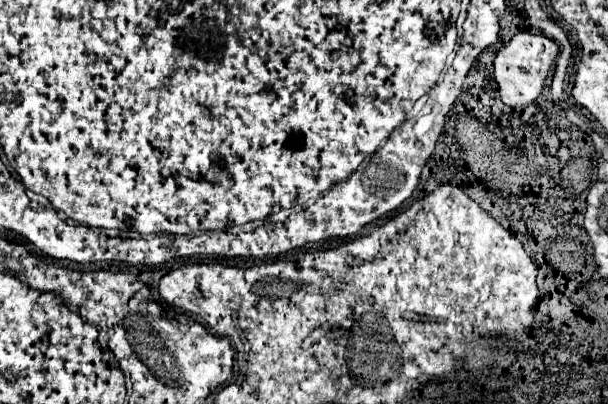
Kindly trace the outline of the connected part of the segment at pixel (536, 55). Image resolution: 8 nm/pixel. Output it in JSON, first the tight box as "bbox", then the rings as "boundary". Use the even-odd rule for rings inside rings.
{"bbox":[494,32,560,106],"boundary":[[[518,32],[506,48],[502,48],[494,58],[494,78],[498,82],[500,98],[508,106],[526,106],[538,98],[538,94],[544,88],[546,76],[550,68],[556,62],[560,48],[556,42],[546,38],[544,34],[530,34],[530,32]]]}

